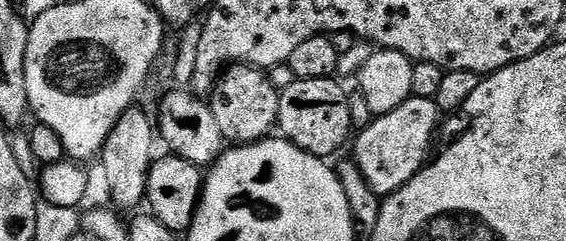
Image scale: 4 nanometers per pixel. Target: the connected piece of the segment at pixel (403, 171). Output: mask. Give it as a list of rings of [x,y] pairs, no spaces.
[[[412,95],[407,101],[400,103],[396,111],[377,114],[371,120],[370,126],[353,138],[353,164],[358,166],[375,193],[395,193],[400,187],[407,185],[421,171],[422,166],[427,164],[431,156],[430,136],[438,125],[438,117],[440,118],[440,110],[435,98]]]

